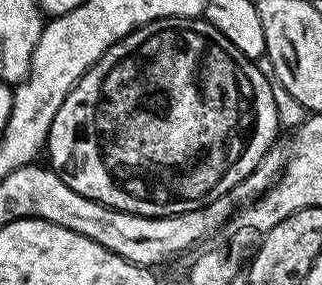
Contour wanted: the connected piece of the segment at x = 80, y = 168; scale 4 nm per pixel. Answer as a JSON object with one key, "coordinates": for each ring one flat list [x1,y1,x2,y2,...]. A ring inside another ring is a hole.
{"coordinates":[[166,17,160,21,154,21,148,25,142,25,140,29,135,29,127,37,123,37,113,47,109,47,109,51,102,57,97,64,91,66,87,73,77,84,67,92,65,103,61,103,61,107,57,111,57,115,53,119,51,129,47,133,45,142,45,157,49,160,50,168,54,169,57,176,64,181,73,191,77,191,78,195,83,195,85,199,95,200,99,204,107,205,109,208,120,209,121,212,129,212,129,193,121,191,117,185,113,185,107,177,107,173,103,171,99,159,97,159,97,149,95,149,95,139,93,139,93,111,105,111,105,113,113,113,113,117,123,117,123,119,157,119,157,123,169,123,171,127,171,195,169,195,169,216,181,215,183,212,197,211,203,209,214,200,220,199,221,196,230,191,231,188,237,187,243,179,245,179,259,163,272,146,276,144,275,136,281,133,279,126,277,107,274,106,273,95,269,83,262,77,257,67,246,59,240,59,230,48,228,48,227,40,218,33,205,19,186,19,184,17],[179,129,183,129,181,133,187,135,183,139,187,139,187,149,201,149,197,143,203,145,203,149,207,151,191,151,193,157,189,157,189,163,185,159,185,171,187,175,183,175,183,183,181,183,181,193,173,193,173,135,175,135,175,151,177,151,177,133]]}

